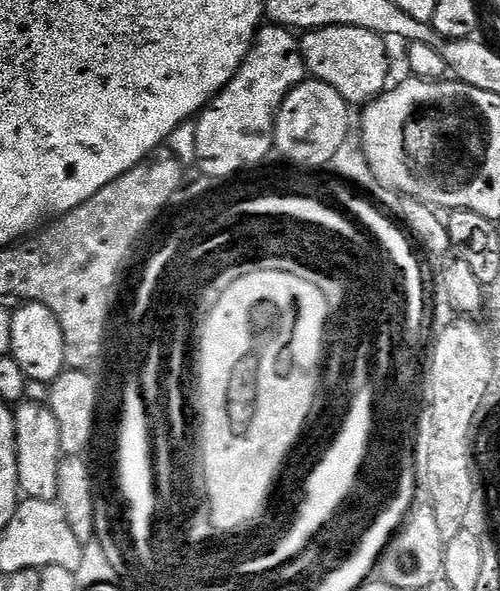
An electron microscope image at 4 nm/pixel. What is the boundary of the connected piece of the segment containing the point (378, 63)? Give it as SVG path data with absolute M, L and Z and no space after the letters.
M328 26L322 29L311 29L301 35L300 45L302 59L311 79L332 84L340 96L344 96L347 104L354 108L362 108L374 101L379 94L387 89L390 78L390 54L386 51L387 39L364 28L348 26Z

